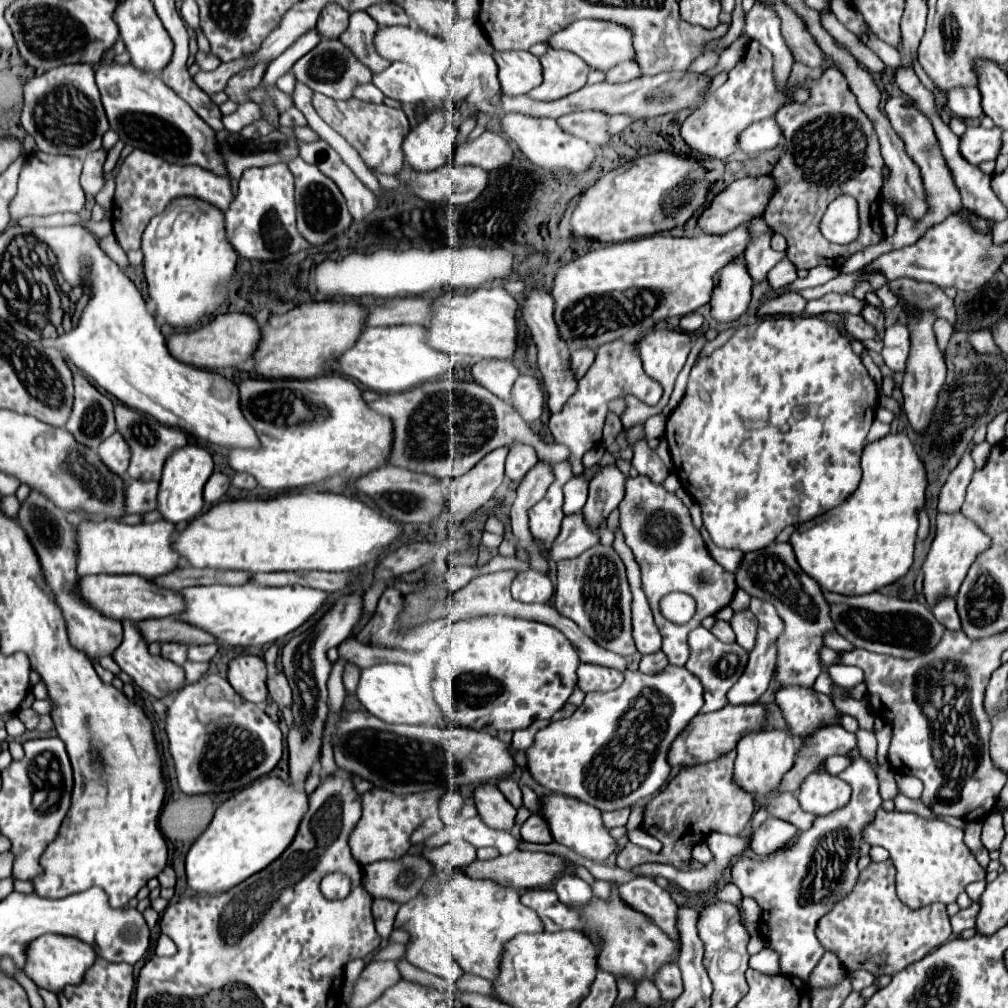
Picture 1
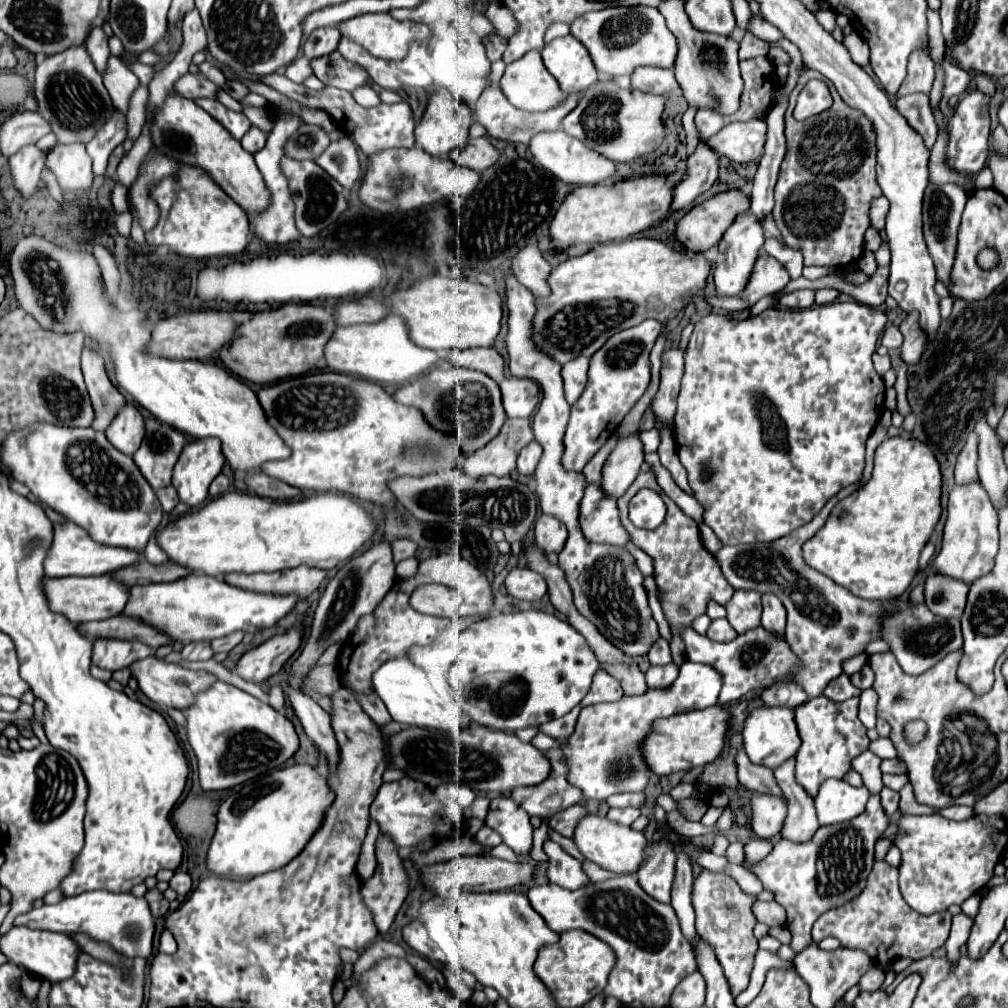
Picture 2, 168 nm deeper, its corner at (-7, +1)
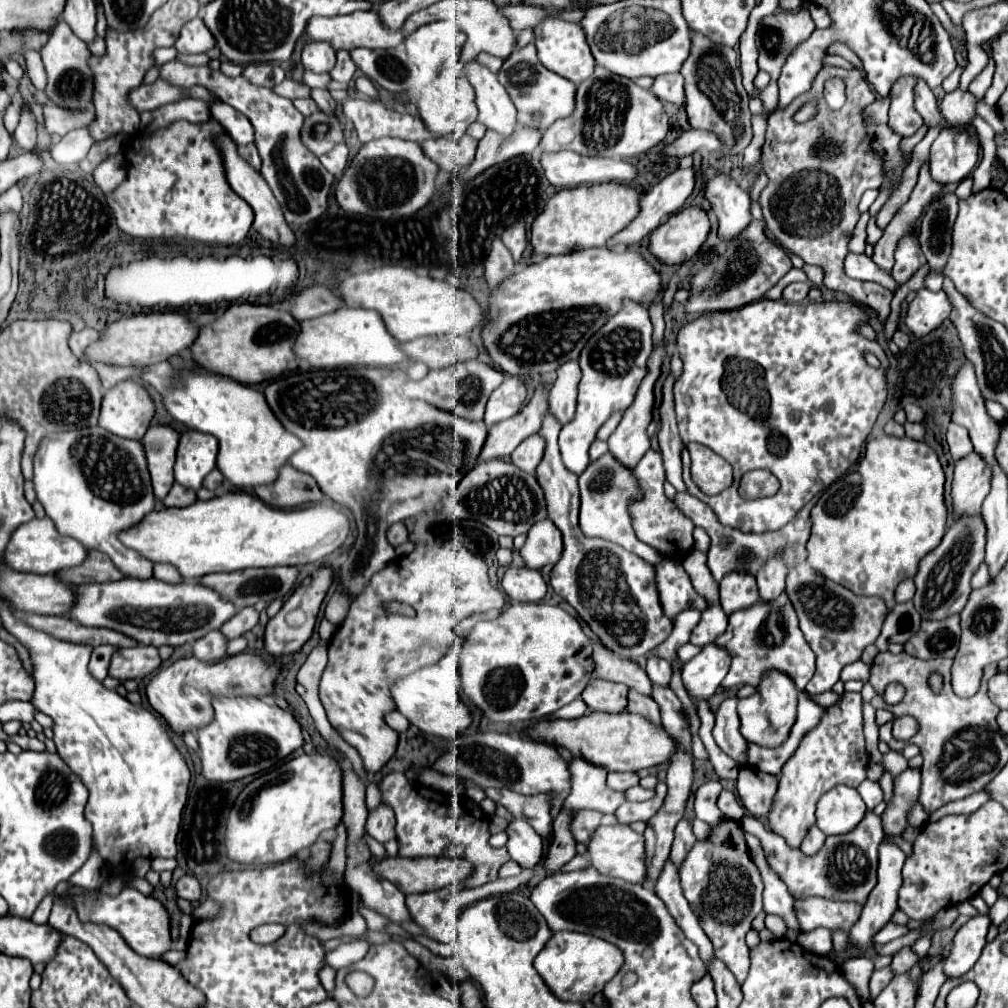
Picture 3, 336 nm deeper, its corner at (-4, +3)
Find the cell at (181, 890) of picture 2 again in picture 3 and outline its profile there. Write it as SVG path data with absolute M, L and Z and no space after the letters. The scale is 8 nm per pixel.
M187 875L187 877L181 877L177 881L177 895L181 899L187 899L187 901L199 901L203 891L201 891L199 881L193 875Z

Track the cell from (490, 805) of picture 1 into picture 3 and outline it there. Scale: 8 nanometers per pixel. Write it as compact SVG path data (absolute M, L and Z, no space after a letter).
M515 819L509 823L507 833L507 849L515 863L521 867L535 867L543 859L543 839L535 833L535 829L531 829L531 825L527 825L527 821Z

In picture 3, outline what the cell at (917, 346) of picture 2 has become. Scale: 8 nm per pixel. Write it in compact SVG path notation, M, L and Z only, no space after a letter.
M919 289L917 297L911 301L907 315L905 315L905 325L913 335L927 335L929 331L937 329L951 313L951 303L947 295L941 291L929 291Z

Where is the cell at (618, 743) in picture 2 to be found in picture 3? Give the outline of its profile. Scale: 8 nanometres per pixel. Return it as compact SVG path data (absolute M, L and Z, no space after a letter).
M709 643L683 665L683 685L697 699L709 699L729 671L731 657L725 647Z

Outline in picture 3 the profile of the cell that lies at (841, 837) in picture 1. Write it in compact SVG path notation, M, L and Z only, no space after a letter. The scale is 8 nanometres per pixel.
M869 811L863 819L863 825L859 825L855 833L847 833L847 837L827 837L823 849L815 857L807 857L799 849L791 849L781 837L771 833L759 819L751 817L749 813L743 815L743 829L763 843L769 865L779 873L795 897L797 889L801 889L803 895L817 893L825 899L865 905L871 889L877 883L877 847L883 839L883 825L881 819Z

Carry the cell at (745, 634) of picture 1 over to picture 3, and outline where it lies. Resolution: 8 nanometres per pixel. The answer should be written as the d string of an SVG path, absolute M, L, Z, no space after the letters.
M727 573L723 581L719 581L719 591L721 605L727 615L759 601L755 577L751 573Z

